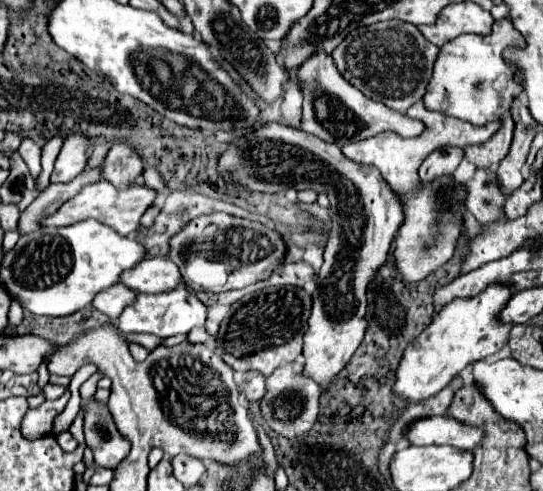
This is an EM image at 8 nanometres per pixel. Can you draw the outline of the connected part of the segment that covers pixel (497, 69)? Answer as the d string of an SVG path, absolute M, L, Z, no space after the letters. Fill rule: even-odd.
M511 19L493 23L493 31L487 37L461 35L441 47L431 81L425 93L425 107L431 111L449 113L451 117L469 121L473 125L485 125L497 121L515 97L521 95L523 85L515 79L515 67L503 59L507 47L525 47L523 35L513 27Z

